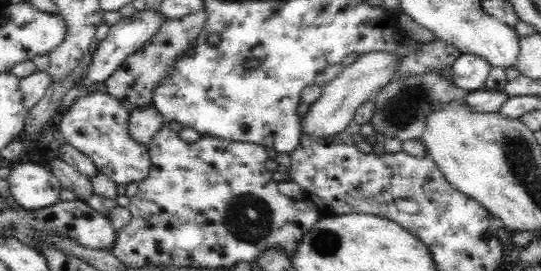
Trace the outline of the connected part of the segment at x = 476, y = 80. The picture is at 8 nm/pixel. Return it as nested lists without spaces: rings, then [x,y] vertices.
[[[462,54],[454,61],[452,70],[455,76],[451,81],[455,86],[462,88],[463,92],[468,93],[477,91],[483,86],[489,76],[491,66],[487,59],[473,54]]]

